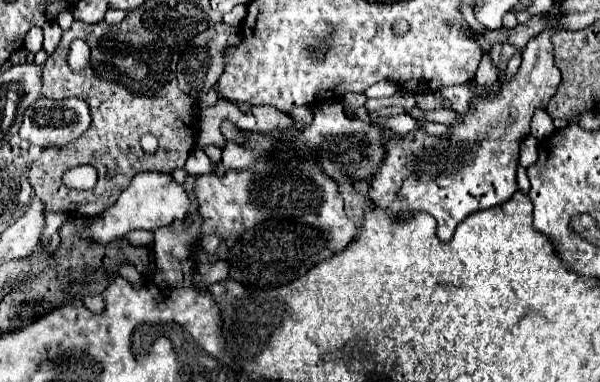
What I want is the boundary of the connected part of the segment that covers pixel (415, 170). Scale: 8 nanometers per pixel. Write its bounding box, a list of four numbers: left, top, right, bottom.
[369,28,561,242]

